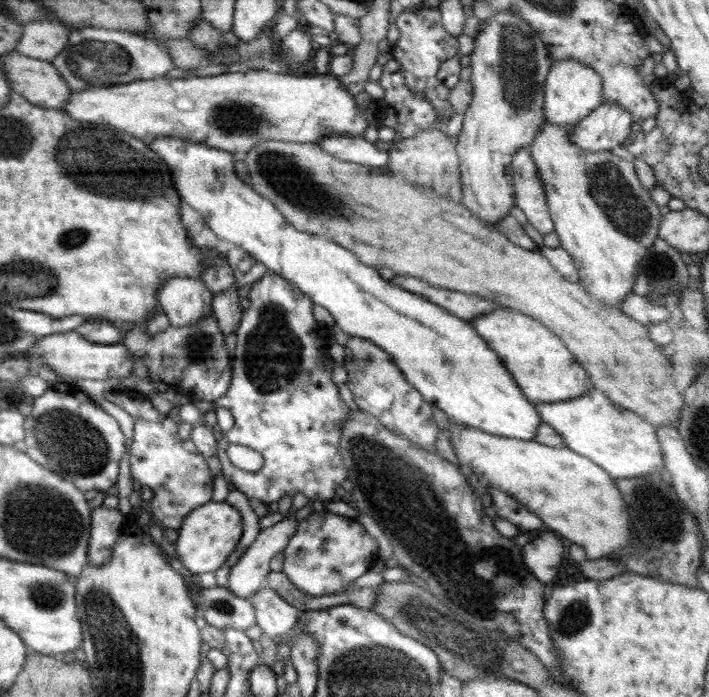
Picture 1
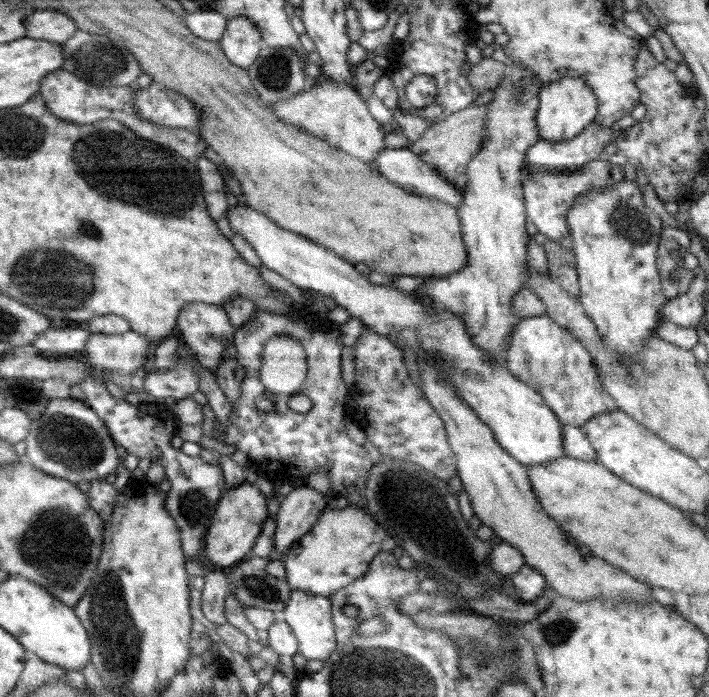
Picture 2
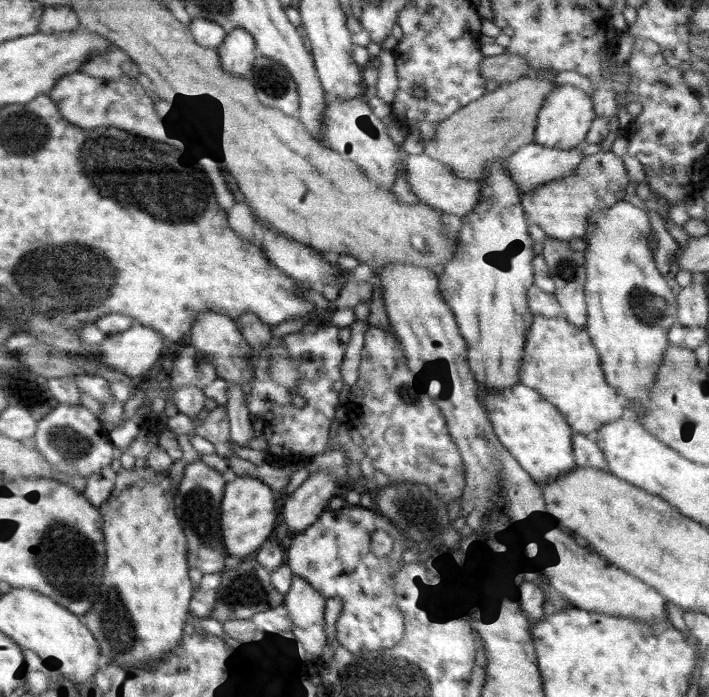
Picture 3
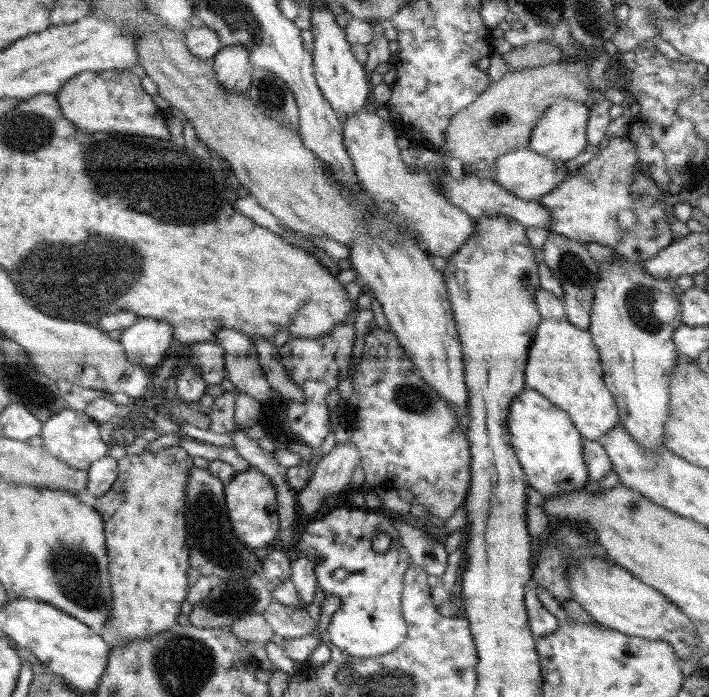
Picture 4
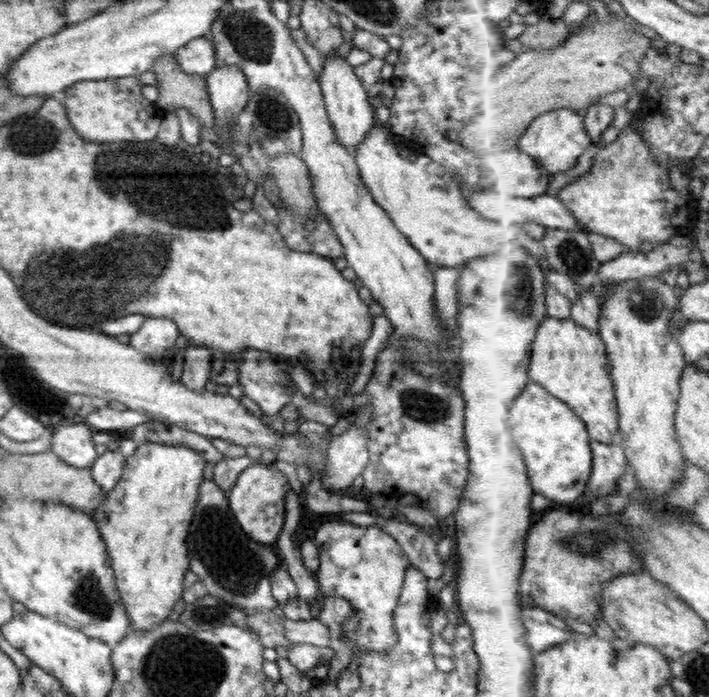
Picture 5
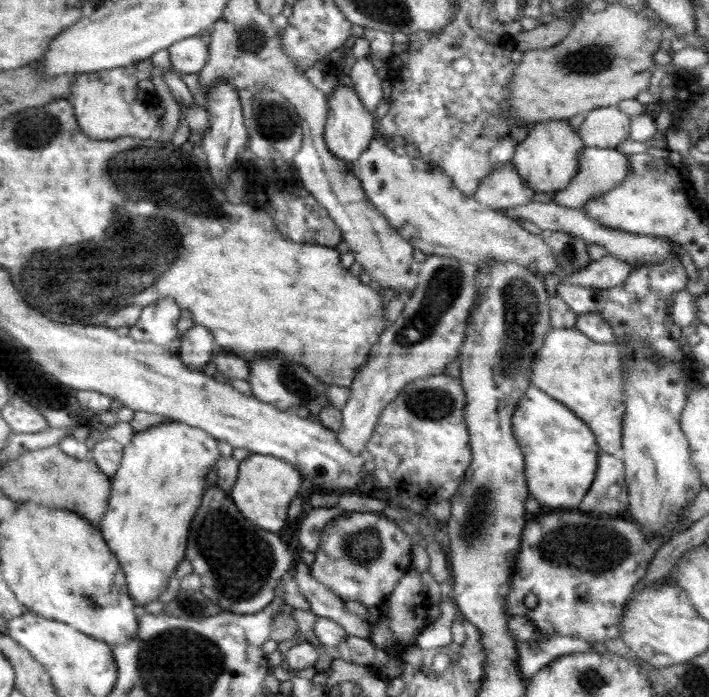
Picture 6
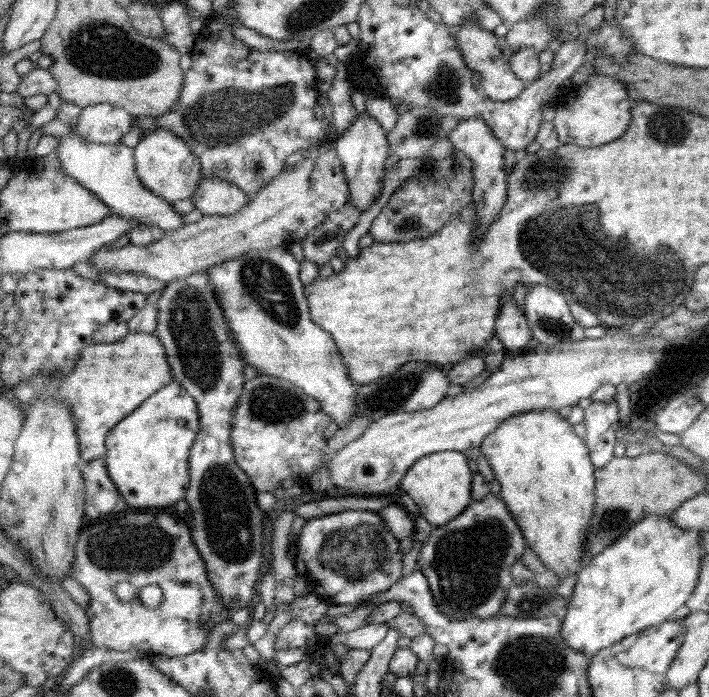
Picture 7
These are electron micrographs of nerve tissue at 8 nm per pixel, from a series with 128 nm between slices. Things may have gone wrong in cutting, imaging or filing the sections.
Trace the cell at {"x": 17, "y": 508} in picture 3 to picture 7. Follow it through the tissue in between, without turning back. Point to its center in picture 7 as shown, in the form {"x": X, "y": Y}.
{"x": 638, "y": 581}

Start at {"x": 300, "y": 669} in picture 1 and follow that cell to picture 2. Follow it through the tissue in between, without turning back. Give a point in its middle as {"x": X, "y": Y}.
{"x": 309, "y": 615}

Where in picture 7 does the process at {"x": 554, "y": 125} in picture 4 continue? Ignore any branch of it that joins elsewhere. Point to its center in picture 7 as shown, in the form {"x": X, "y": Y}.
{"x": 163, "y": 163}

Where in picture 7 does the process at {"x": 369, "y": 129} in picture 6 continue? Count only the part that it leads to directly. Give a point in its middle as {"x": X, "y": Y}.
{"x": 363, "y": 152}

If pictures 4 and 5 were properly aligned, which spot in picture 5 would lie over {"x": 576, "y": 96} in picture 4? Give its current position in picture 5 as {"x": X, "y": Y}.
{"x": 575, "y": 90}

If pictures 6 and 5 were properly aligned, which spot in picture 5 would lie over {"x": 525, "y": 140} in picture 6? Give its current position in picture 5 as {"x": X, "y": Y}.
{"x": 524, "y": 134}

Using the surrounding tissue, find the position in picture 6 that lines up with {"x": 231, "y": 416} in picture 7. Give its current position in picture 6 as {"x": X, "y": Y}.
{"x": 477, "y": 416}

